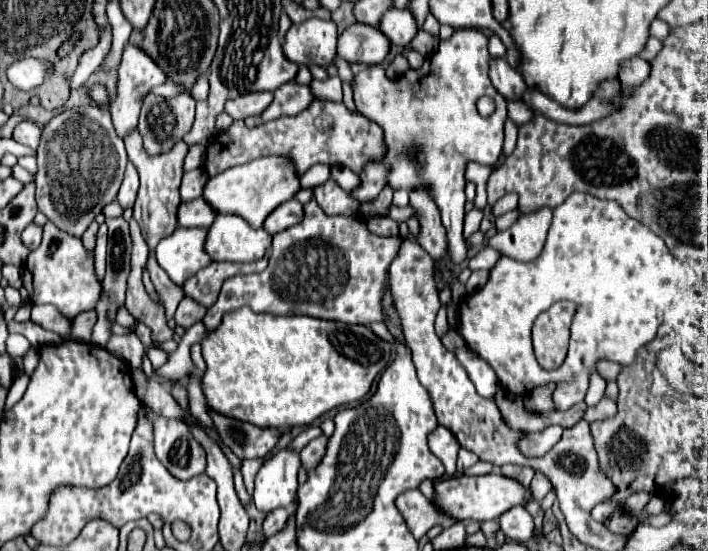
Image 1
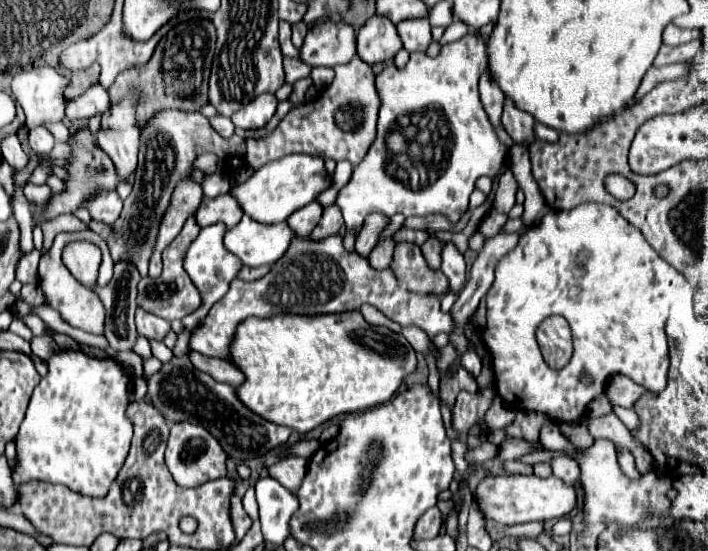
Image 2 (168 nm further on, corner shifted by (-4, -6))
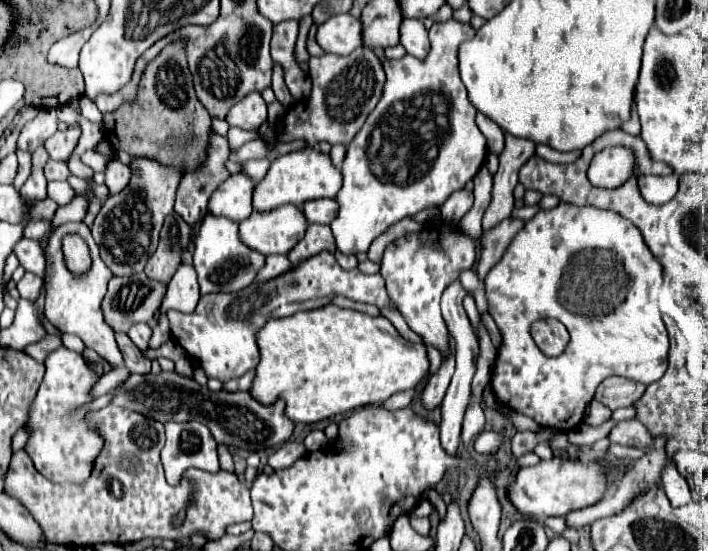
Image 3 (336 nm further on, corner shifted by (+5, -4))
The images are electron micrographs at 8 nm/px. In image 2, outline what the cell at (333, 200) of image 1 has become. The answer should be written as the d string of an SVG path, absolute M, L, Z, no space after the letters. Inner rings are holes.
M333 203L333 205L327 205L323 209L323 217L319 221L319 225L313 229L313 233L309 235L311 239L321 239L321 237L329 237L333 233L339 233L341 231L341 225L343 225L343 217L339 213L339 207Z

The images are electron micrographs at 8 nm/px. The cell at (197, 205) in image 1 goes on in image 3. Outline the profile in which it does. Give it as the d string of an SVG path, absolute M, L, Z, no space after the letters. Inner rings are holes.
M244 173L232 175L210 197L210 205L208 205L210 213L224 215L238 223L242 219L248 219L250 213L254 211L254 207L252 207L254 187L256 187L256 183L248 175L244 175Z

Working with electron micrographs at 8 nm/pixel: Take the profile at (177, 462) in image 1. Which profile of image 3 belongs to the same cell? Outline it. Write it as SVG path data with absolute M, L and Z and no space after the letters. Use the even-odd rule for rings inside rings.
M198 421L166 423L166 445L162 449L162 465L170 485L176 485L190 467L210 473L220 471L216 443L210 429Z

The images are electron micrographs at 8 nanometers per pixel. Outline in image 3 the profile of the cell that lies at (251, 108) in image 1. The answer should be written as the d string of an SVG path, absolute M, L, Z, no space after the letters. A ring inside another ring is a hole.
M250 93L238 101L228 114L226 121L232 127L240 127L246 131L256 131L266 121L266 103L260 93Z

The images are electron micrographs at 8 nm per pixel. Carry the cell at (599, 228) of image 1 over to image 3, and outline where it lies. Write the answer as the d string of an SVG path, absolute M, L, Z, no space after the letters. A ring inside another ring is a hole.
M560 203L558 207L554 209L542 209L536 213L534 219L530 219L526 223L526 227L514 237L514 241L510 243L510 247L506 249L504 257L500 259L498 265L494 265L484 283L486 283L486 297L488 297L488 303L490 303L490 315L494 317L496 325L500 327L502 331L502 345L500 345L500 351L498 351L498 359L496 359L496 365L494 365L494 373L492 373L492 389L498 397L500 403L508 405L510 409L534 419L534 421L574 421L574 423L538 423L540 427L550 427L550 429L558 429L558 431L570 431L572 427L576 427L578 423L582 423L584 419L584 411L588 407L588 403L592 401L594 397L594 391L598 387L600 381L604 381L606 377L610 375L622 375L622 377L628 377L628 379L634 379L634 381L640 381L644 385L650 385L654 381L658 381L666 367L668 367L668 331L666 331L666 325L660 317L660 311L658 311L658 291L662 287L662 265L658 263L658 259L652 255L652 251L648 249L642 233L638 231L638 227L634 223L630 223L628 219L624 219L622 215L614 213L614 211L606 211L606 209L598 209L598 207L578 207L578 205L570 205L570 203ZM584 251L590 251L590 253L608 253L608 273L602 273L602 267L596 267L590 259L586 261L586 257L582 257ZM614 263L622 263L624 265L624 271L628 273L630 277L630 283L628 285L614 285ZM544 317L556 317L558 321L562 321L568 331L570 331L570 343L568 347L562 351L562 355L558 357L546 357L534 343L532 335L530 335L530 325L536 321L536 319L544 319Z

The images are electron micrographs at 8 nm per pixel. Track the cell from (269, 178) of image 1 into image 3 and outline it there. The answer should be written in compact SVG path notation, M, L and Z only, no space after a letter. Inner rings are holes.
M302 149L284 155L282 159L276 159L264 181L256 185L254 191L254 209L256 211L270 211L274 207L292 203L302 205L308 199L320 199L320 197L336 197L336 193L342 187L342 173L334 167L330 155L320 153L320 149Z

